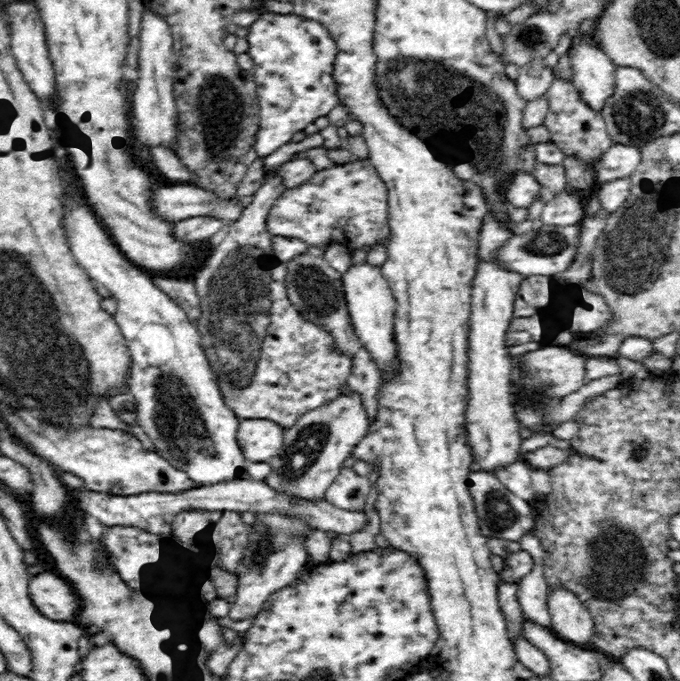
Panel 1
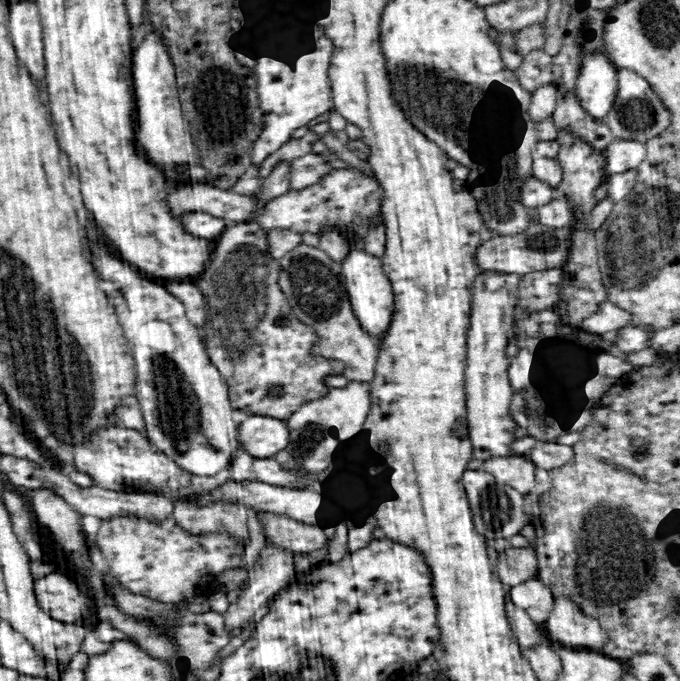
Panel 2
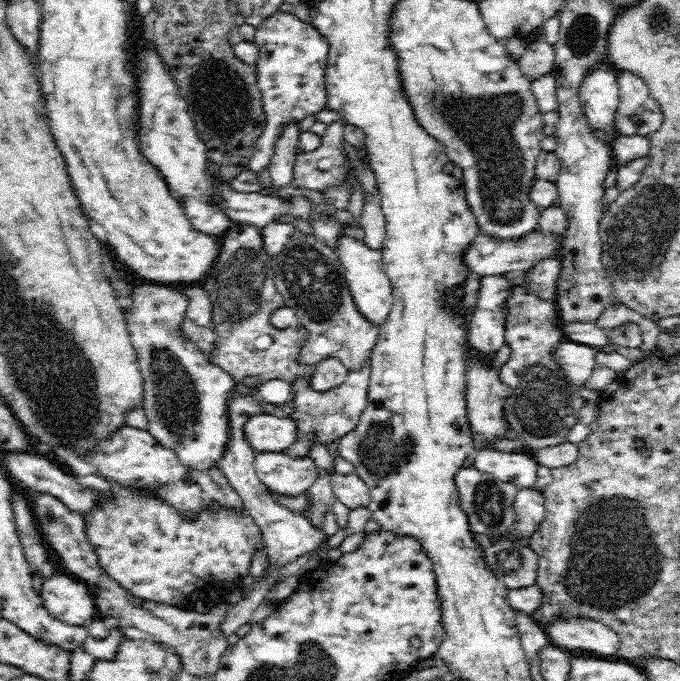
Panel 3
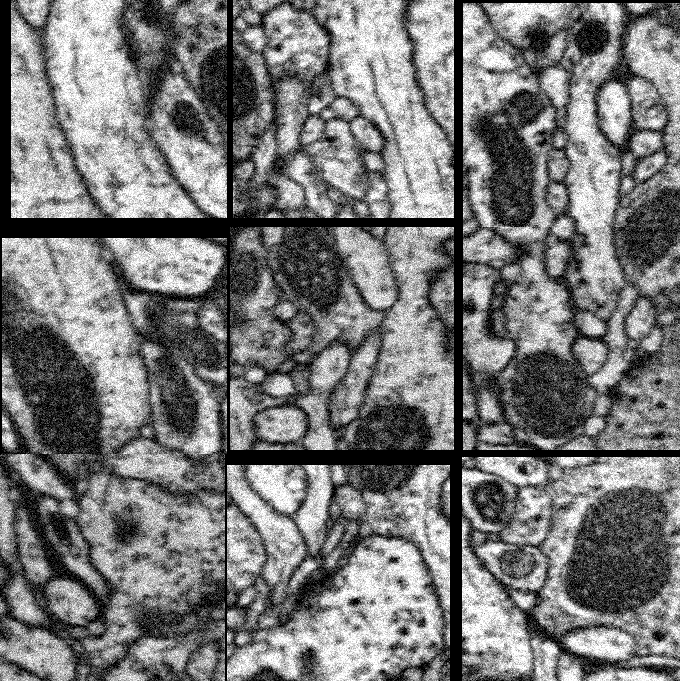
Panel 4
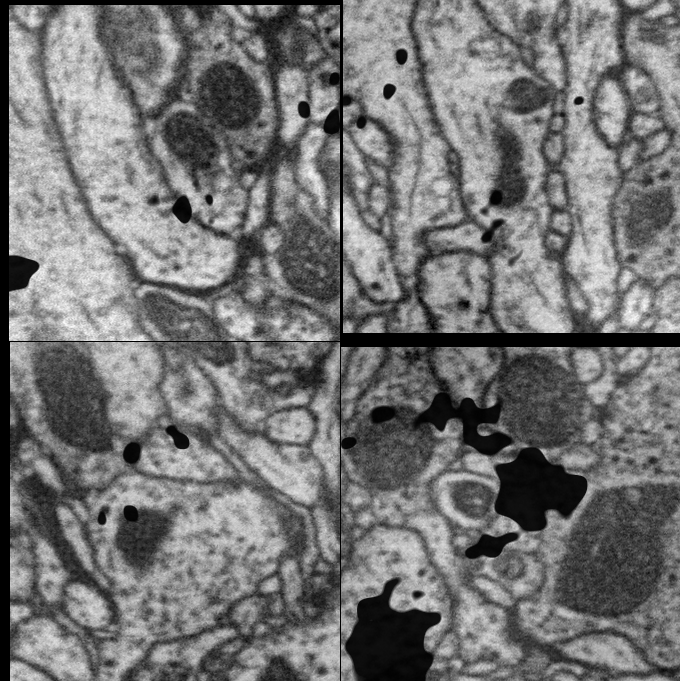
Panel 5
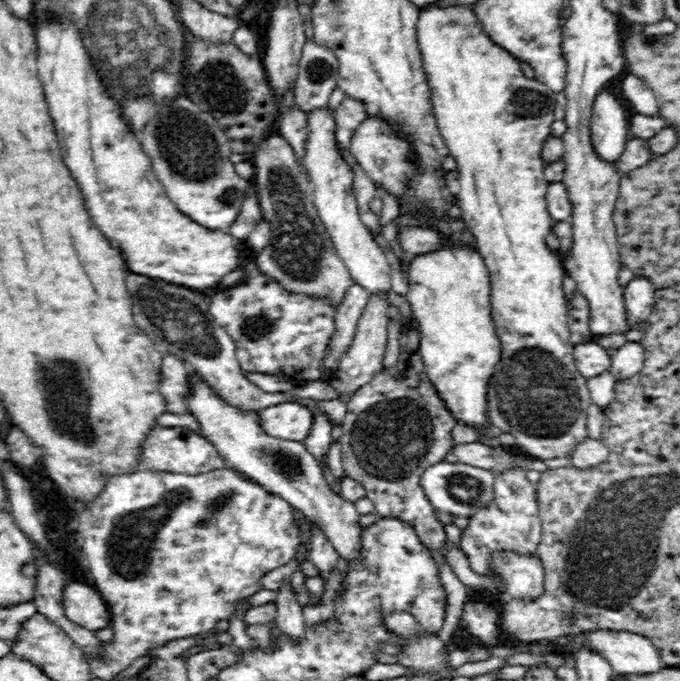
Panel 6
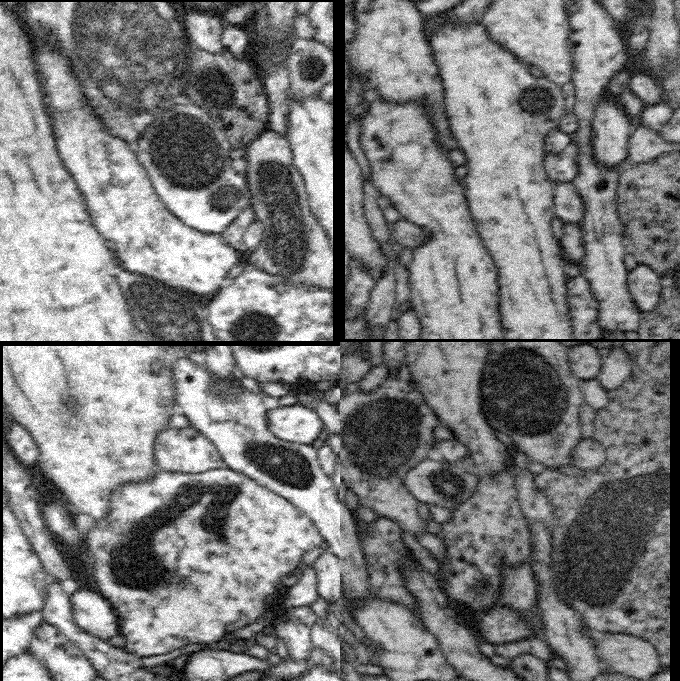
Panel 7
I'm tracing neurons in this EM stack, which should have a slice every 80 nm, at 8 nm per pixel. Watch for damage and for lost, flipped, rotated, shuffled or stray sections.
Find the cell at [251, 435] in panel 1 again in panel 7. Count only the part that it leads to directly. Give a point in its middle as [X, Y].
[297, 424]

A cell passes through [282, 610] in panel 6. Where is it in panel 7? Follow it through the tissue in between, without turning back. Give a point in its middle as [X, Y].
[297, 637]

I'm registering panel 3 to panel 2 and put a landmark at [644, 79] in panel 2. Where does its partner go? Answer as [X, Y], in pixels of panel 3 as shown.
[644, 79]

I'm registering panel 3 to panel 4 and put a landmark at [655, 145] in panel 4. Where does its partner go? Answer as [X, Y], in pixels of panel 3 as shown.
[646, 143]

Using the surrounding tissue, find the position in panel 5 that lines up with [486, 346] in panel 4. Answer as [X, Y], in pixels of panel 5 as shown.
[478, 356]

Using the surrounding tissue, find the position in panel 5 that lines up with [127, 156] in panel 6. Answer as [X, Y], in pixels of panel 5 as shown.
[136, 160]

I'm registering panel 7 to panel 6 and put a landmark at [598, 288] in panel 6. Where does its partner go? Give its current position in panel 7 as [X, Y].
[602, 286]

